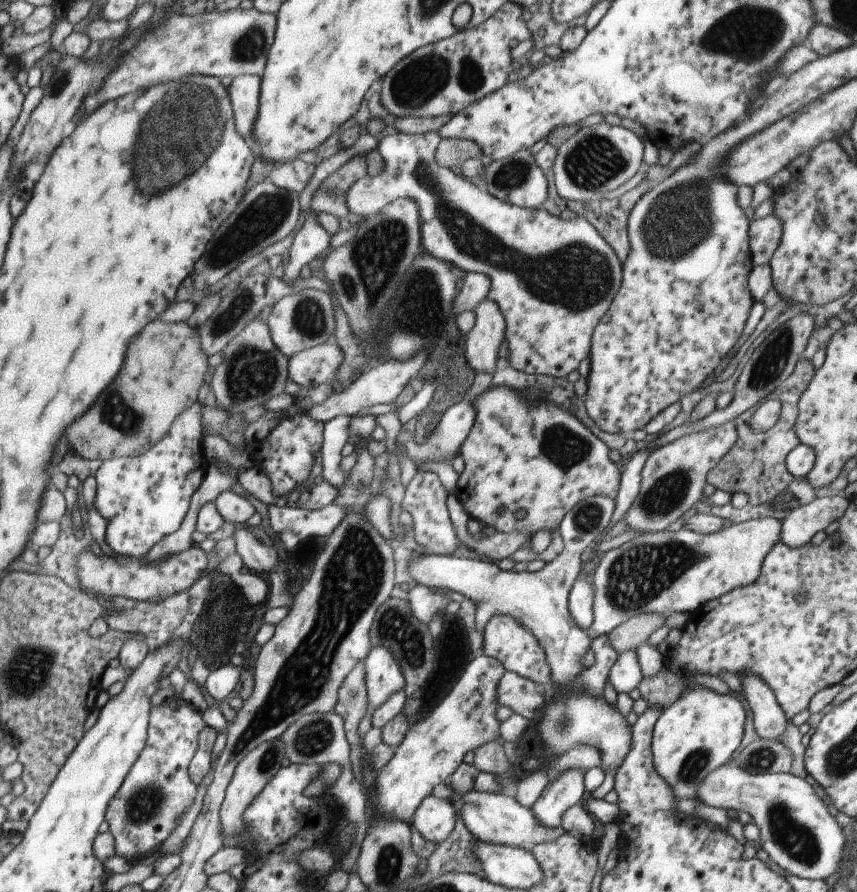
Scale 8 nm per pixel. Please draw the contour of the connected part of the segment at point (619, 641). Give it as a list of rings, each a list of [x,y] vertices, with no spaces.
[[[642,613],[631,616],[626,622],[611,630],[609,641],[621,652],[637,649],[642,643],[646,643],[651,634],[665,624],[665,616],[658,613]]]

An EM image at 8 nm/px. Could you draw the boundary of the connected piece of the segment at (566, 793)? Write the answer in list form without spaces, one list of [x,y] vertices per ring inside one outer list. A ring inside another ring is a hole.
[[[571,768],[561,772],[542,789],[541,797],[531,808],[542,824],[549,827],[560,825],[562,813],[580,803],[586,794],[584,774],[582,769]]]

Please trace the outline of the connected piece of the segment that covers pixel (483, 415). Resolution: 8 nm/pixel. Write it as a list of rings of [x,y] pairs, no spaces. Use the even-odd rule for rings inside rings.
[[[507,386],[489,387],[482,394],[477,396],[472,402],[475,410],[474,424],[469,432],[468,438],[460,447],[458,454],[462,456],[465,462],[465,468],[459,475],[456,489],[453,494],[457,500],[464,506],[465,511],[470,517],[477,518],[482,524],[491,526],[498,533],[521,532],[529,533],[534,536],[539,530],[548,530],[553,532],[554,528],[560,524],[560,521],[574,508],[581,500],[594,495],[604,495],[610,498],[616,498],[618,488],[620,488],[620,465],[616,464],[609,457],[609,448],[606,443],[599,439],[574,413],[564,407],[558,406],[553,401],[540,399],[539,401],[531,401],[531,398],[525,397],[522,389],[513,389]],[[524,510],[526,516],[522,519],[516,519],[516,512]]]

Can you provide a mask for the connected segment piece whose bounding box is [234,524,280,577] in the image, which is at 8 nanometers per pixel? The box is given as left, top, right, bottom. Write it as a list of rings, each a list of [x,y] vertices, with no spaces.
[[[239,525],[234,535],[237,553],[250,571],[267,577],[270,571],[280,564],[278,551],[274,547],[262,544],[256,536],[246,530],[246,526]]]

